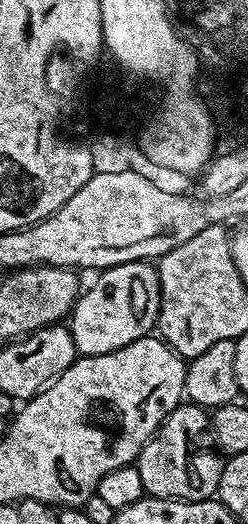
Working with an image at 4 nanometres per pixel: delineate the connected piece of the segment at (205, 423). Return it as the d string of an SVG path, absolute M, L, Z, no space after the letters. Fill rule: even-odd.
M186 401L158 426L158 432L138 454L136 466L149 498L182 499L186 503L195 503L215 498L223 462L223 456L216 450L214 436L210 433L207 408Z

